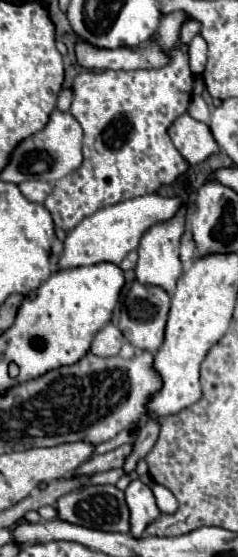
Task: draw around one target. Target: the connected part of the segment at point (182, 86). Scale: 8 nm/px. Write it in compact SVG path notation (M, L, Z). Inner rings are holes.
M190 19L180 29L180 39L174 49L168 53L168 63L160 69L136 69L136 71L84 71L76 75L72 83L72 105L70 113L78 119L84 129L82 155L84 161L70 175L54 181L54 189L44 201L44 207L50 211L56 227L70 233L84 217L96 213L102 207L116 205L120 201L156 193L162 185L172 185L182 175L188 173L190 163L182 157L182 153L174 147L168 135L168 127L188 111L188 103L192 99L194 75L188 65L188 43L194 35L200 33L198 21Z

